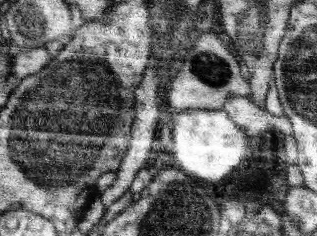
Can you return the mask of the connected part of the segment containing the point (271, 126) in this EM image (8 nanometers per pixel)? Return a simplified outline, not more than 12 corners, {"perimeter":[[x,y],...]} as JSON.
{"perimeter":[[246,97],[222,110],[247,136],[276,132],[293,138],[286,115],[274,117]]}

